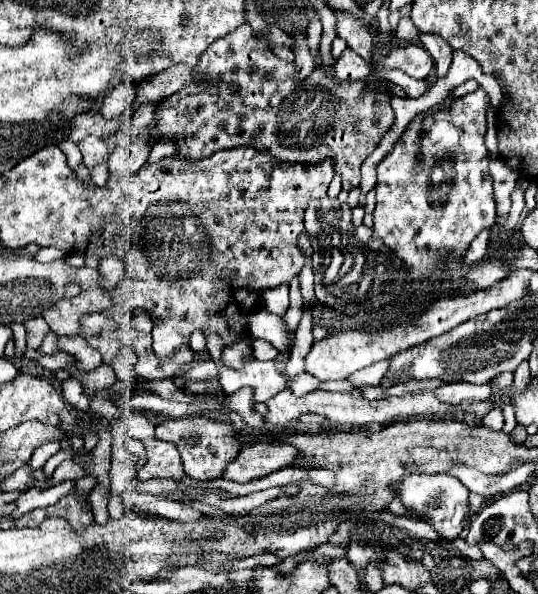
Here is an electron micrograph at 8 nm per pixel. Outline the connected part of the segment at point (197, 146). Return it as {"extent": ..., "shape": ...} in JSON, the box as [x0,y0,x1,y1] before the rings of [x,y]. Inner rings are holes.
{"extent":[156,23,394,191],"shape":[[[246,23],[242,27],[238,27],[234,33],[230,33],[228,37],[224,39],[218,39],[214,41],[214,45],[210,45],[210,49],[206,49],[206,53],[202,53],[198,65],[194,65],[194,75],[196,79],[192,83],[188,83],[186,87],[182,87],[180,91],[176,91],[172,97],[166,97],[160,105],[158,105],[158,111],[156,111],[156,129],[162,133],[162,135],[170,135],[170,133],[178,133],[178,155],[184,157],[184,159],[204,159],[204,157],[210,157],[212,153],[220,151],[220,149],[230,149],[230,147],[240,147],[240,145],[254,145],[256,149],[264,149],[268,151],[272,157],[276,159],[282,159],[282,161],[294,161],[294,153],[324,153],[324,155],[330,155],[334,159],[334,171],[338,175],[342,175],[342,189],[344,191],[352,191],[360,185],[360,165],[362,161],[378,147],[378,143],[382,141],[382,137],[390,131],[390,127],[394,125],[394,111],[390,107],[390,95],[380,91],[380,89],[374,89],[370,83],[374,81],[340,81],[338,77],[334,77],[332,71],[326,71],[326,67],[322,69],[316,69],[312,71],[312,75],[304,81],[294,81],[294,63],[286,63],[286,61],[280,61],[266,43],[262,43],[252,27]]]}

